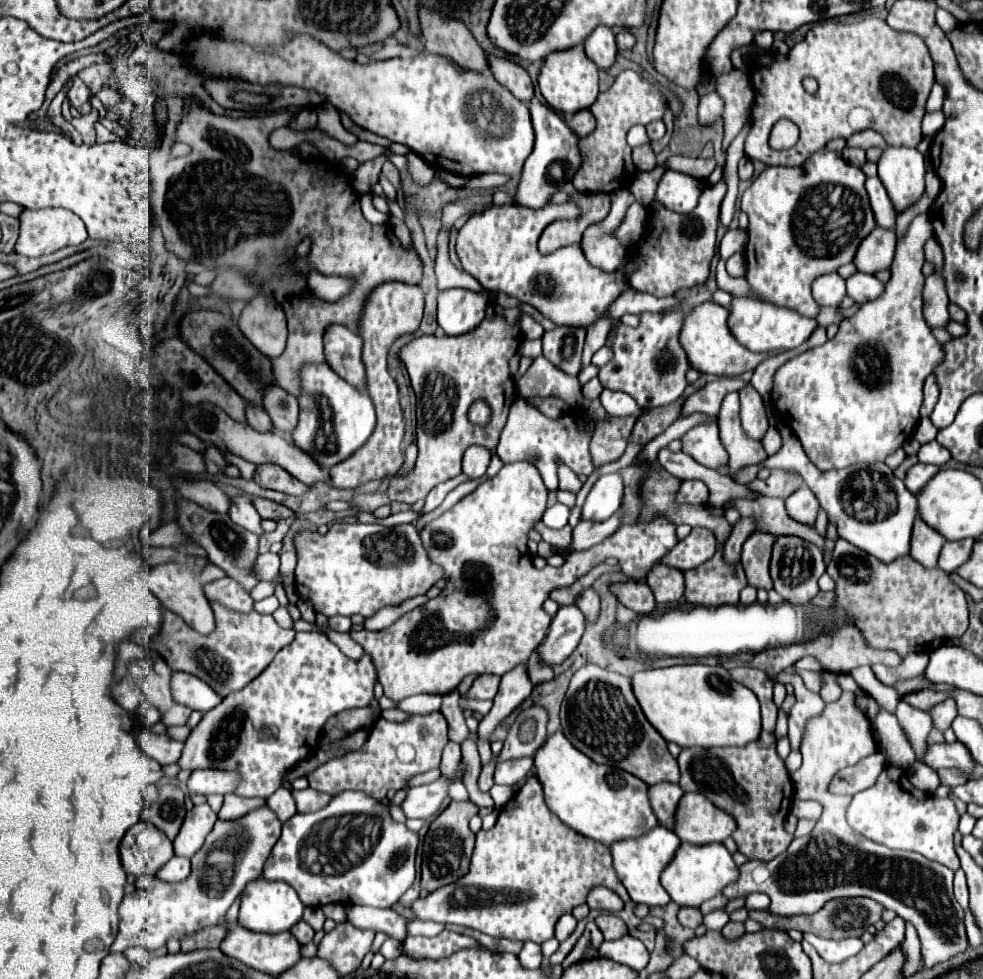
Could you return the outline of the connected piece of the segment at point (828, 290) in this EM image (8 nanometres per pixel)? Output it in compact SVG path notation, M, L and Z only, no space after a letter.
M835 272L835 274L825 274L819 276L813 282L813 298L819 306L833 306L839 308L841 300L847 296L845 280Z

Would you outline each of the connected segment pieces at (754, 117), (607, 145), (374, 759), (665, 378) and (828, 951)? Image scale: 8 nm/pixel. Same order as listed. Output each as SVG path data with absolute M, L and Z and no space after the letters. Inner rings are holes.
M865 18L855 24L837 24L837 22L817 22L807 36L797 42L785 58L773 58L771 64L761 66L755 64L749 70L751 86L755 92L755 102L751 108L751 128L745 138L745 154L751 160L759 160L767 166L799 166L813 152L821 150L831 138L849 138L855 130L849 124L849 112L857 106L863 106L871 114L873 130L877 130L887 144L893 146L911 146L915 148L921 140L921 120L925 114L925 102L935 82L933 60L927 52L927 44L923 38L911 32L897 32L887 26L887 22L879 18ZM805 78L815 78L819 88L815 94L809 94L803 88ZM781 118L791 120L799 126L801 136L799 142L789 150L771 150L767 144L769 132L773 124Z
M623 70L613 86L599 94L595 104L589 108L593 116L597 118L597 128L589 136L581 138L581 148L585 152L585 162L579 168L579 172L573 178L573 186L577 192L613 192L617 188L629 188L633 176L637 174L633 160L631 160L631 148L625 140L627 130L633 124L649 124L653 120L661 120L665 110L669 106L669 100L665 94L649 84L643 76L639 76L635 70Z
M433 712L427 716L411 716L407 722L401 722L401 724L377 720L369 732L369 740L365 742L361 750L345 754L341 758L327 760L317 770L313 770L307 776L307 780L313 790L319 790L331 796L351 788L351 790L363 790L369 796L383 800L389 790L401 790L407 786L407 782L413 776L423 774L431 768L437 768L441 762L441 752L447 742L449 742L447 722L441 712ZM405 754L411 754L411 758L407 760Z
M675 310L671 314L663 312L643 312L637 328L617 324L607 336L607 346L613 350L611 362L599 368L599 380L603 388L627 392L639 406L655 408L677 400L687 388L687 372L691 368L689 358L679 342L679 334L685 322L685 312Z
M803 934L803 938L815 946L815 950L821 954L821 958L825 958L827 962L843 962L851 956L855 956L861 948L863 948L863 940L861 938L843 938L843 940L829 940L829 938L821 938L817 934Z

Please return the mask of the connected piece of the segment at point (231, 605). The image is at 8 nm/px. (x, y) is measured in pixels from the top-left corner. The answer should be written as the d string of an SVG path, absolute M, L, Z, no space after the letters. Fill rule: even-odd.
M221 578L205 586L205 594L209 602L219 602L225 608L239 612L239 614L249 614L253 610L253 598L231 578Z

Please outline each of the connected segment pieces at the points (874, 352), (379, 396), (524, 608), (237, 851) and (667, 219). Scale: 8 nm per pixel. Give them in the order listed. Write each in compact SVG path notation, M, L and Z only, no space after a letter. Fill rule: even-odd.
M927 214L915 216L905 236L897 240L891 280L885 284L883 296L859 306L849 320L843 320L835 340L831 338L823 346L787 360L773 376L771 398L775 408L801 440L809 460L819 470L839 470L859 462L883 462L913 436L915 424L919 422L921 384L945 360L943 344L939 344L923 320L921 290L925 276L921 268L925 262L923 244L929 238L933 238L933 226Z
M387 282L373 290L369 296L361 324L359 334L363 338L363 362L367 368L367 390L377 410L377 428L373 436L367 440L363 448L359 448L353 456L347 460L335 464L331 468L331 484L335 488L357 488L359 484L365 484L373 478L385 478L397 474L397 470L403 464L403 412L399 406L399 390L397 382L387 372L387 354L389 348L395 344L397 338L405 334L413 334L423 318L423 292L419 286L407 286L401 282Z
M513 462L505 464L499 474L491 480L485 480L477 486L475 492L459 500L451 510L441 514L437 520L427 524L421 532L423 546L433 564L443 568L445 588L441 594L427 604L403 614L395 624L385 630L353 630L351 638L373 656L379 682L385 690L385 696L399 702L413 694L449 694L459 686L459 682L469 674L497 674L503 676L517 664L527 664L535 646L545 638L551 624L551 616L543 610L543 602L555 588L565 588L573 584L579 576L587 574L595 564L601 564L607 556L619 560L621 570L631 580L645 580L645 572L665 556L677 542L677 526L665 518L655 516L649 522L625 524L613 536L601 544L587 548L583 552L571 552L567 562L561 568L545 566L543 570L535 568L527 548L527 532L543 516L547 504L547 488L539 476L539 470L531 462Z
M267 808L249 812L235 822L217 820L215 828L207 836L203 848L191 858L191 876L179 884L167 884L163 880L151 880L149 888L137 888L133 894L125 894L119 906L119 932L111 944L113 954L123 954L131 946L145 950L157 950L167 944L169 938L183 940L209 926L225 926L227 910L243 888L259 878L263 864L271 854L271 848L281 836L281 822Z
M723 182L707 186L701 192L697 208L689 214L683 214L683 232L681 232L681 214L669 212L659 202L651 204L651 212L653 212L651 220L663 222L663 234L657 246L653 248L653 252L647 256L647 268L637 268L629 274L629 284L635 290L663 298L663 296L673 296L679 288L691 288L707 280L709 264L715 254L719 206L721 206L725 192L727 192L727 186Z

